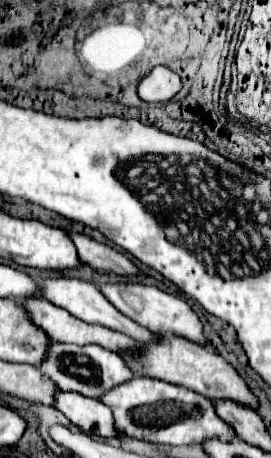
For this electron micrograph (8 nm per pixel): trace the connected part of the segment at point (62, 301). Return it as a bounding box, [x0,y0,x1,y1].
[38,277,154,343]

